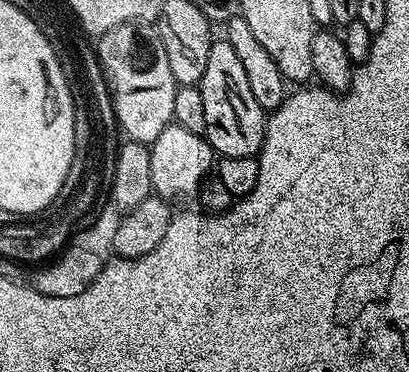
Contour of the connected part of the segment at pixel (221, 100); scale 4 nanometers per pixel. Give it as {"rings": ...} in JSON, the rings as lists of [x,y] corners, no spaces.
{"rings":[[[224,40],[214,41],[211,52],[207,52],[207,72],[203,72],[199,89],[203,96],[203,112],[207,119],[207,128],[203,137],[209,141],[209,146],[220,157],[231,156],[254,157],[260,151],[265,139],[265,127],[267,125],[267,111],[255,100],[251,87],[247,85],[247,75],[243,73],[243,63],[239,61],[239,55],[235,48]]]}

